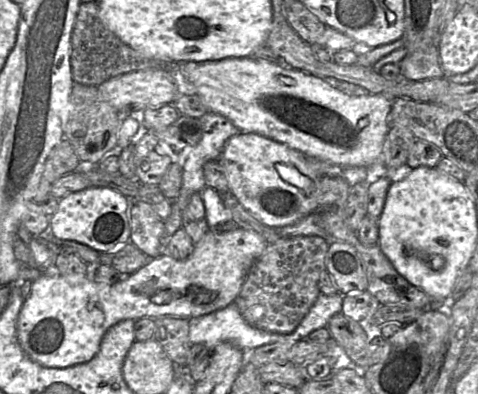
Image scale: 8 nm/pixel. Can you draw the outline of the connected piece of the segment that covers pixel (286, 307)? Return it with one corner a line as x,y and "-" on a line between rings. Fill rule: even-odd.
313,235
281,237
275,243
268,244
262,255
254,262
234,300
244,320
253,327
269,332
293,332
321,293
318,281
322,271
326,270
325,258
329,242
327,237

